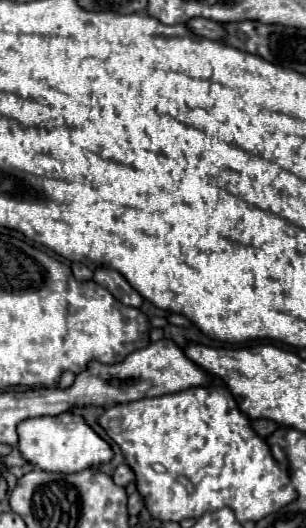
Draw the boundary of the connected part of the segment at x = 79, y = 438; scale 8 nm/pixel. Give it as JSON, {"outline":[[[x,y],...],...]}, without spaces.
{"outline":[[[60,413],[56,417],[36,417],[26,419],[18,425],[18,449],[20,455],[42,471],[54,473],[76,473],[112,459],[110,445],[98,437],[80,415]]]}

